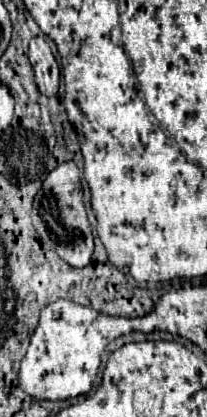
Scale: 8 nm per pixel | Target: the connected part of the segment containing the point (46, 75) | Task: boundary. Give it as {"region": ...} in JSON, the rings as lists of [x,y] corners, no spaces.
{"region":[[[35,36],[29,42],[27,58],[29,58],[29,66],[33,70],[33,80],[35,80],[37,90],[47,98],[55,96],[57,86],[59,86],[59,70],[57,70],[57,62],[55,62],[49,46],[45,44],[43,36]]]}

